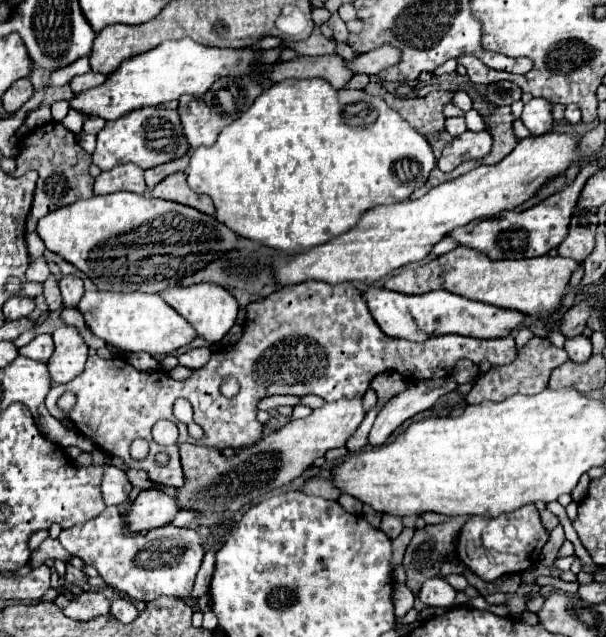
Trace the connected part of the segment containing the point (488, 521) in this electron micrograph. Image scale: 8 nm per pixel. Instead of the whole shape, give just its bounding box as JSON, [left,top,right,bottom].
[458,504,548,582]

